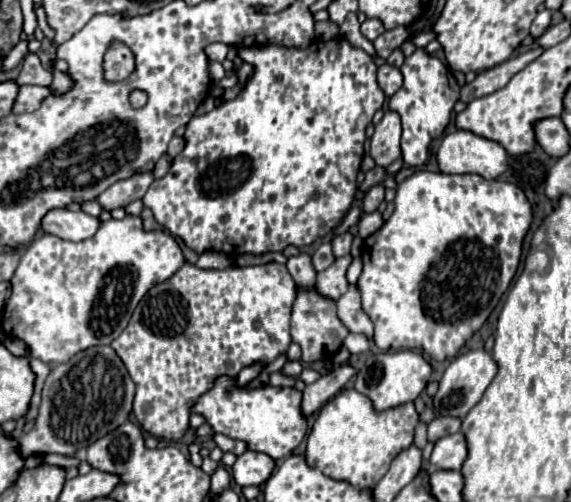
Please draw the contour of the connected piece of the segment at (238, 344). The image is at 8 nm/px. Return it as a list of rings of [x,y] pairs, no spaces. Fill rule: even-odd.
[[[267,263],[267,265],[257,265],[257,267],[229,267],[223,271],[217,269],[199,269],[197,265],[183,265],[171,279],[151,287],[147,291],[147,295],[139,301],[137,309],[133,311],[133,317],[129,321],[129,325],[125,327],[125,331],[111,343],[111,347],[117,351],[117,355],[121,357],[121,361],[125,363],[131,379],[135,381],[135,401],[133,401],[133,415],[139,421],[141,429],[157,439],[163,441],[179,441],[185,431],[189,429],[189,405],[201,395],[205,393],[205,389],[209,389],[209,385],[213,383],[215,377],[219,375],[229,375],[229,377],[237,377],[237,373],[245,367],[251,365],[255,361],[263,361],[263,363],[271,363],[275,357],[279,357],[281,353],[287,351],[289,343],[291,343],[291,335],[289,335],[289,313],[291,313],[291,305],[293,305],[293,297],[295,297],[295,283],[293,277],[289,275],[289,271],[285,269],[285,265],[281,263]]]

